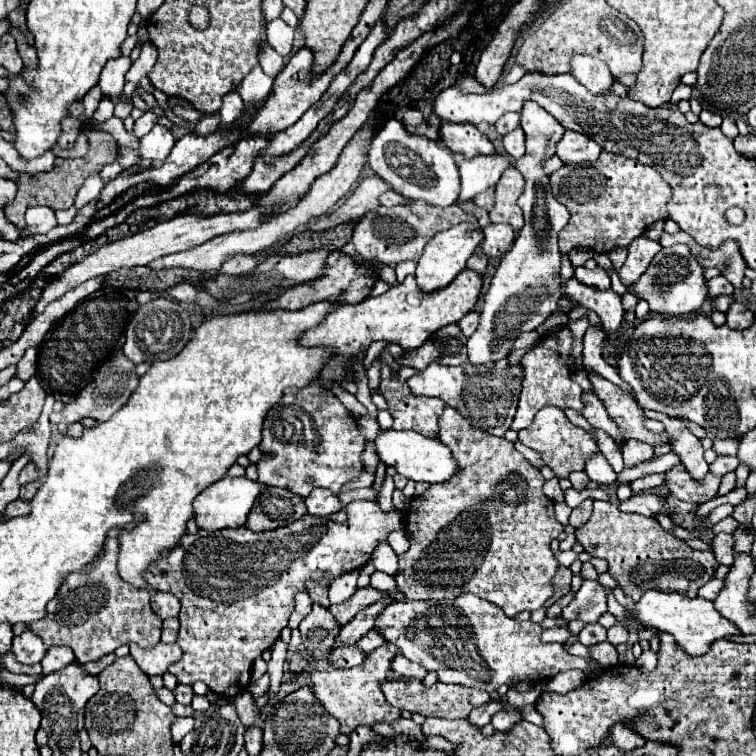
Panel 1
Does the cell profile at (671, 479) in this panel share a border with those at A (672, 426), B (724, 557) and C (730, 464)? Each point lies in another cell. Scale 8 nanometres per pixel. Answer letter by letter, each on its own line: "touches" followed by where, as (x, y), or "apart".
A: touches (690, 475)
B: apart
C: touches (714, 475)

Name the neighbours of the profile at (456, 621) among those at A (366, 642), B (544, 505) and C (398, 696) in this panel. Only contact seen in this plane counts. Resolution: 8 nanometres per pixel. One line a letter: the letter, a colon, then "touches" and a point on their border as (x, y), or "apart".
A: touches (380, 633)
B: touches (466, 593)
C: touches (465, 686)

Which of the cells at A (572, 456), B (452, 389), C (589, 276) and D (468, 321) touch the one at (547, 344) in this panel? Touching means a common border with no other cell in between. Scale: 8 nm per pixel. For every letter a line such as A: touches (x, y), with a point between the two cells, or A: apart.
A: touches (537, 412)
B: touches (519, 395)
C: apart
D: apart

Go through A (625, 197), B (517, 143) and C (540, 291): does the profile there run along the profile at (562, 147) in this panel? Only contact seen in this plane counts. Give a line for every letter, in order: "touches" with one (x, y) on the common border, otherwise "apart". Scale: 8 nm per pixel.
A: touches (585, 162)
B: apart
C: touches (558, 141)

